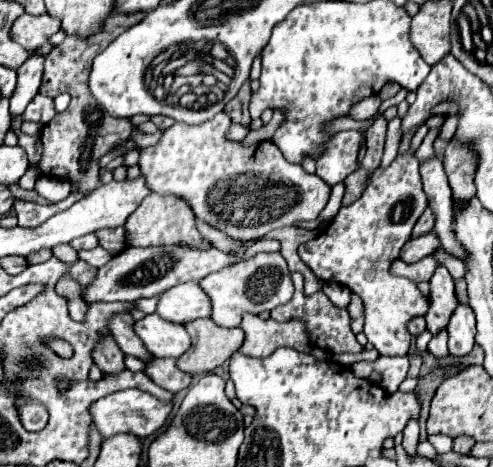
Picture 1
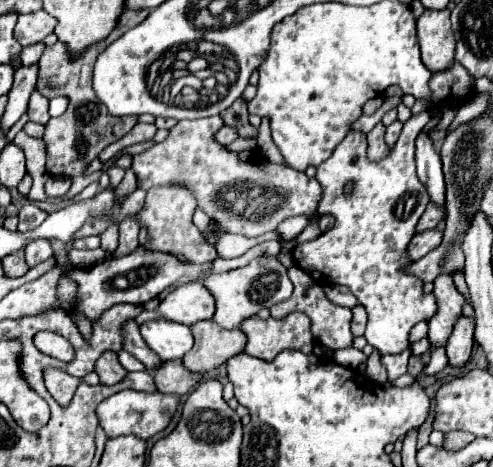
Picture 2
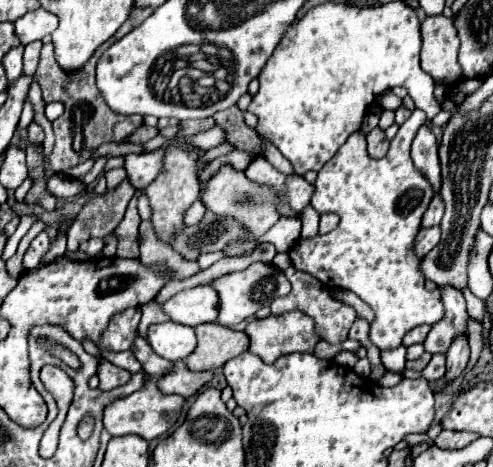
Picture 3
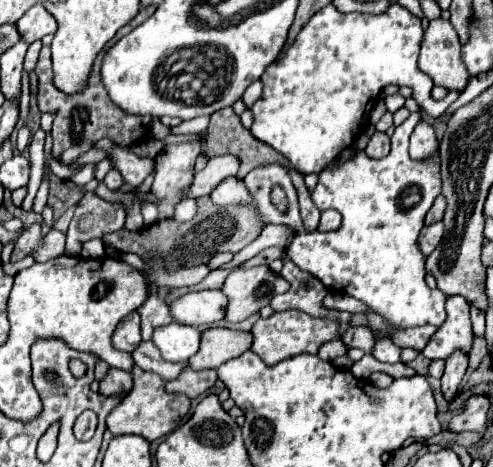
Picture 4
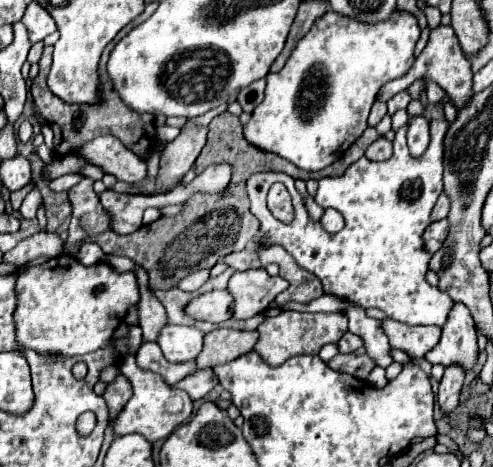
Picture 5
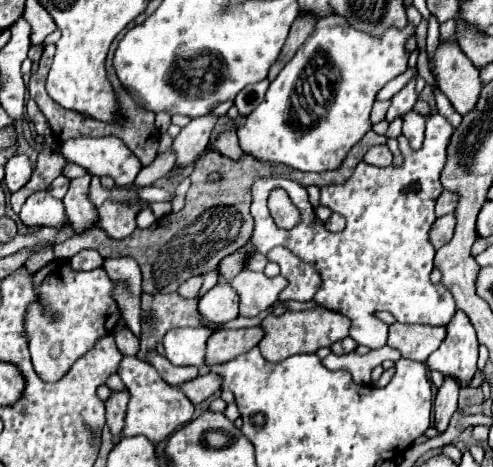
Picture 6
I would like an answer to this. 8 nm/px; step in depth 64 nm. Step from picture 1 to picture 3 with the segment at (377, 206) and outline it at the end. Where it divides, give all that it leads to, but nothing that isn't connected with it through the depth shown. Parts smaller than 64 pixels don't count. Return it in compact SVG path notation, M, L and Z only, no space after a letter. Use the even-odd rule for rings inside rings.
M416 108L400 126L388 154L380 160L370 160L364 132L354 132L340 146L340 152L318 172L312 198L312 206L320 212L342 216L338 228L300 240L288 252L298 270L312 274L324 286L334 284L336 288L352 290L374 310L370 340L380 350L402 346L408 330L420 324L434 324L444 316L440 292L428 292L424 288L424 276L418 270L420 258L412 250L422 214L434 196L430 182L424 180L410 158L412 136L424 124L426 114Z

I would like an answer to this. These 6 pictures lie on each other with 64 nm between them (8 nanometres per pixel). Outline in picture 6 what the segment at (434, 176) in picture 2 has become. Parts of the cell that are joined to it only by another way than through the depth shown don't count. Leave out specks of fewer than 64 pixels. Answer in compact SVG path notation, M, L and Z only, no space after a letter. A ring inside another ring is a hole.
M416 112L404 114L402 134L408 138L412 150L420 150L422 148L422 144L424 144L424 130L426 130L426 118L424 116L420 116Z

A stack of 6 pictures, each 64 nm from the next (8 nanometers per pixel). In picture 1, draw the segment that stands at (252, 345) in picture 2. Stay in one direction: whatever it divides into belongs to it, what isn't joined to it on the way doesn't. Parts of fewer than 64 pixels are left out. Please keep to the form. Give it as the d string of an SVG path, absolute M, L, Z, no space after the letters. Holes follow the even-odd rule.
M246 314L240 328L244 330L246 338L244 344L238 348L238 352L244 356L266 358L280 346L288 346L300 352L310 352L308 334L300 320L276 322L272 318L262 320L256 314Z

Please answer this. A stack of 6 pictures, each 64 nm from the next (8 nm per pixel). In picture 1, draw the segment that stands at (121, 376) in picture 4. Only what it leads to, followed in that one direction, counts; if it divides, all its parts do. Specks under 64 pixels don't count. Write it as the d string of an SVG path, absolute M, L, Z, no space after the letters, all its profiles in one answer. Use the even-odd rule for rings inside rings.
M104 332L104 336L98 340L98 344L92 352L92 358L100 366L102 374L116 374L116 372L124 370L124 354L120 352L120 348L114 342L110 332Z

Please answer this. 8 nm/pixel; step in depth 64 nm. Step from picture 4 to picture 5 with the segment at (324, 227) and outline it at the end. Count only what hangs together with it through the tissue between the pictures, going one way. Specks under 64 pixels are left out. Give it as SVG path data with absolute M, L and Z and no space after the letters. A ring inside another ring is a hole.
M324 210L324 216L320 218L320 222L326 232L338 232L344 228L344 218L338 210Z

